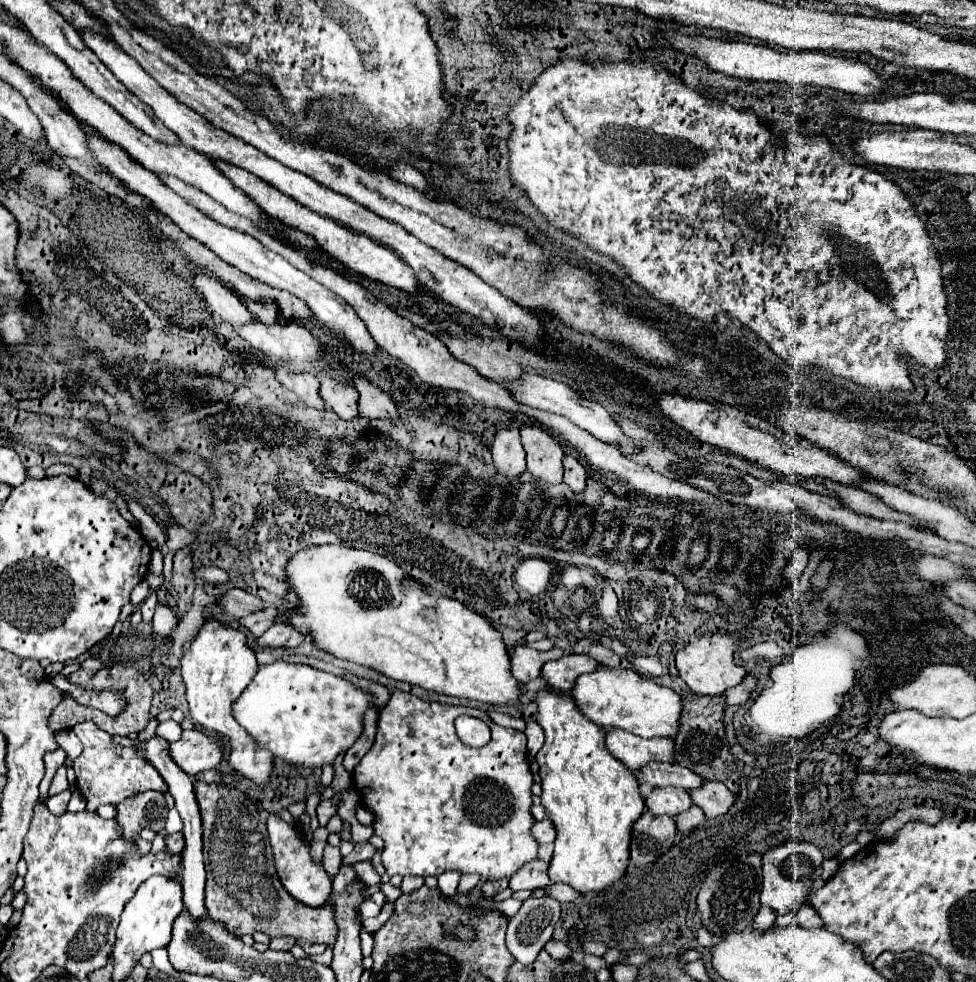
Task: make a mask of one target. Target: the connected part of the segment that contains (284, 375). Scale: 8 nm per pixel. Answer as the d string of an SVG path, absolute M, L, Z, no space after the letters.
M276 370L276 378L282 386L296 392L296 396L316 410L326 410L324 398L320 396L320 382L312 374L296 374L292 370Z

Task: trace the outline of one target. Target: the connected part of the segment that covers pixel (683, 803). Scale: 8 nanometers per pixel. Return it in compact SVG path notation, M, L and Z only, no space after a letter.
M654 788L650 796L644 798L646 810L654 816L676 816L692 806L688 792L684 788Z

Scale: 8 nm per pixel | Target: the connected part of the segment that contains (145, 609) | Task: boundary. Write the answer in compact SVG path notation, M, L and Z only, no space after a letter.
M151 591L150 596L140 604L140 612L142 612L142 622L150 624L152 616L154 616L154 608L158 604L156 591Z

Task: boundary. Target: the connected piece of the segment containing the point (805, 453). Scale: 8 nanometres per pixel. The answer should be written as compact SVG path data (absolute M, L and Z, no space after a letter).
M662 394L656 398L656 406L660 406L660 410L664 410L666 418L670 418L676 426L684 428L686 432L690 432L700 442L708 442L712 446L740 454L740 456L748 458L750 462L758 462L774 472L800 474L806 478L824 476L824 478L830 478L840 484L854 484L864 476L862 470L840 462L836 456L828 454L824 450L818 450L818 446L808 446L808 444L790 440L782 430L778 430L770 422L762 420L760 416L744 412L744 410L728 406L728 404L722 404L718 400L700 400L700 398L690 398L690 396L682 396L682 394Z

